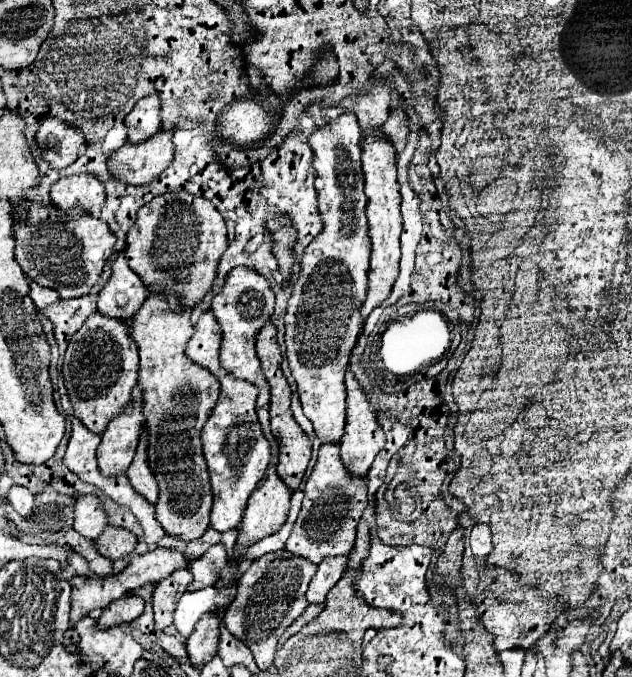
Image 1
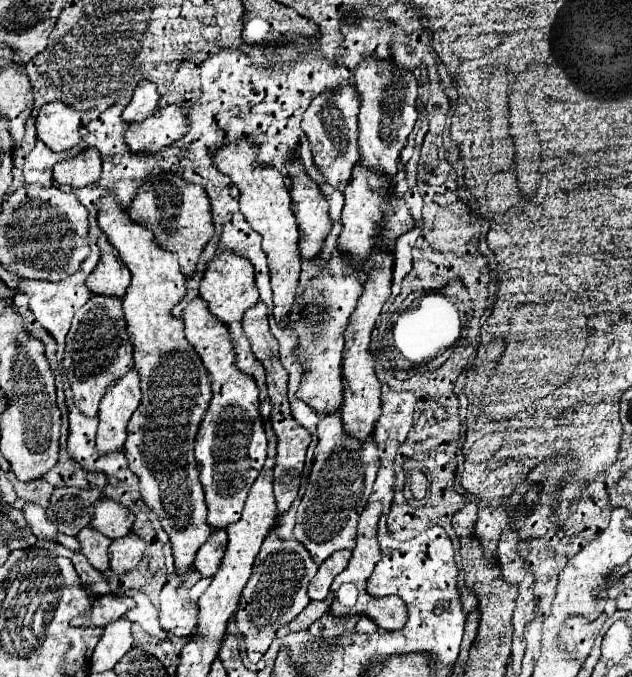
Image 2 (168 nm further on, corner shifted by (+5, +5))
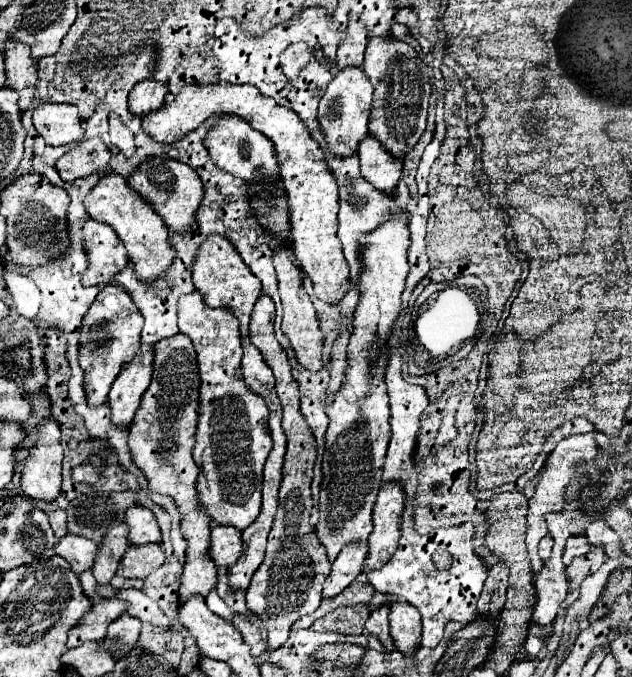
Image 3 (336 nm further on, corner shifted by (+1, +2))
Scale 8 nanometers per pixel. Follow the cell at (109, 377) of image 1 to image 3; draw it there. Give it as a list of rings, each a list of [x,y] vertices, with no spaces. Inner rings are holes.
[[[107,284],[89,306],[83,324],[81,324],[81,342],[79,342],[79,366],[85,372],[85,396],[89,406],[101,406],[107,400],[111,384],[119,372],[133,362],[141,348],[141,328],[143,316],[129,298],[123,286]]]

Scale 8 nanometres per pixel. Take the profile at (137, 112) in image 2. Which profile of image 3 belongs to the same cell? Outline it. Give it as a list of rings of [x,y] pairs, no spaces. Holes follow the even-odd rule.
[[[143,80],[129,92],[129,112],[135,116],[147,116],[163,106],[167,86],[157,80]]]

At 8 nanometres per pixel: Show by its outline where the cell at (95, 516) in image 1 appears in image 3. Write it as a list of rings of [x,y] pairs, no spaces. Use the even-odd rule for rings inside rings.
[[[143,506],[127,508],[123,522],[129,528],[129,542],[131,544],[161,542],[161,532],[159,532],[157,520],[149,508],[143,508]]]

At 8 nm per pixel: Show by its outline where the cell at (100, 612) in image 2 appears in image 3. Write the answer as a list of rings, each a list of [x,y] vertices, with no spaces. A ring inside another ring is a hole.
[[[105,598],[103,602],[93,604],[93,608],[69,630],[67,646],[75,648],[87,640],[103,640],[107,626],[127,612],[129,604],[119,598]]]

